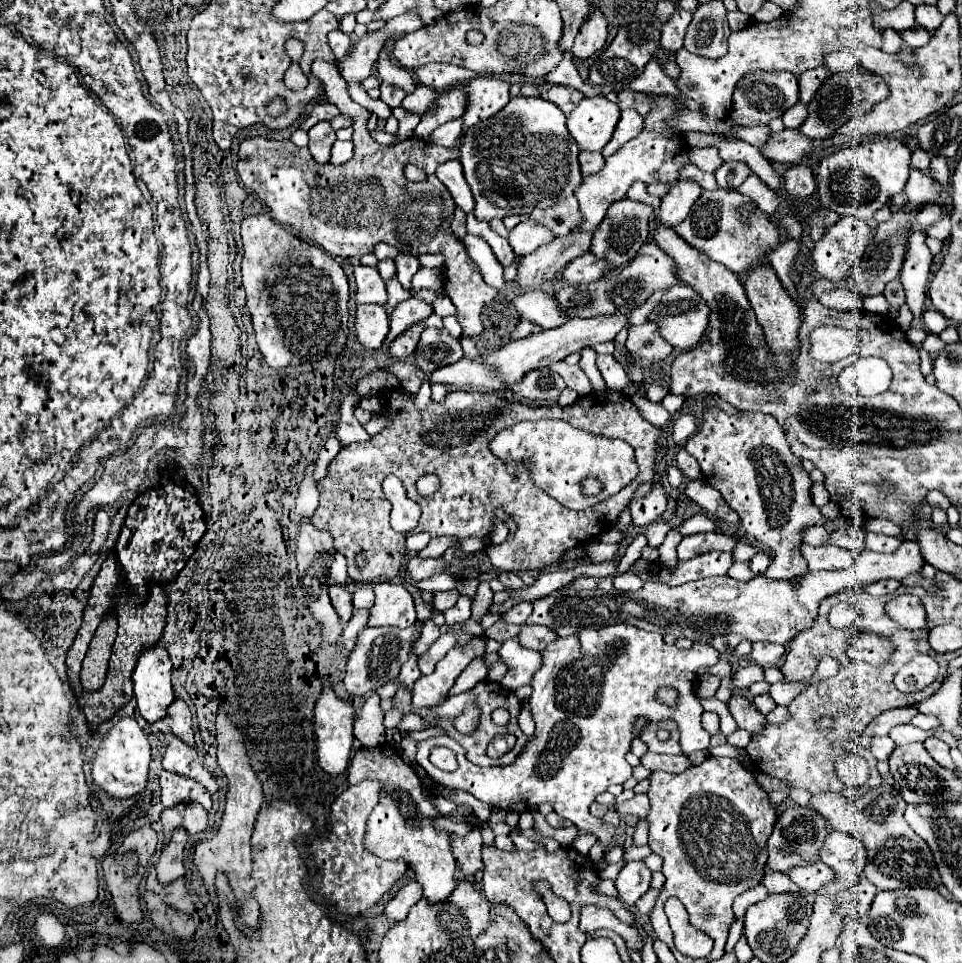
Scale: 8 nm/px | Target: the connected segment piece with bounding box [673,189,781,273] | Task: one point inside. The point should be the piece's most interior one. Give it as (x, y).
(713, 226)

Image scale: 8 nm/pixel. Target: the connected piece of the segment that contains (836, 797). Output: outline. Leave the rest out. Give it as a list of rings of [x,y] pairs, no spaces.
[[[879,785],[863,795],[861,801],[849,801],[839,793],[819,793],[809,801],[831,829],[855,835],[863,841],[867,849],[867,867],[865,875],[877,889],[901,889],[901,887],[929,887],[937,889],[941,877],[933,861],[933,853],[925,841],[913,833],[913,829],[903,819],[905,801],[895,787]]]

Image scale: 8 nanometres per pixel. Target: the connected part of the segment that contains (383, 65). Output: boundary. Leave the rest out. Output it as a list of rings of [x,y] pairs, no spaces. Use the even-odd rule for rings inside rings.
[[[383,48],[378,56],[377,69],[384,82],[403,89],[407,94],[414,92],[417,81],[409,71],[392,63]]]

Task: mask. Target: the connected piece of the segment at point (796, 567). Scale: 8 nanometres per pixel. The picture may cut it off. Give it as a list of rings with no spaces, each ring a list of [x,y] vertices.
[[[707,407],[703,421],[685,445],[687,453],[701,465],[703,477],[721,491],[727,505],[739,513],[741,525],[759,543],[767,543],[775,551],[773,563],[765,577],[777,581],[795,581],[809,573],[805,559],[799,553],[801,531],[809,525],[829,525],[837,529],[849,525],[845,517],[825,521],[819,507],[811,501],[811,485],[801,459],[795,457],[785,441],[781,425],[765,413],[727,415],[721,407]]]

